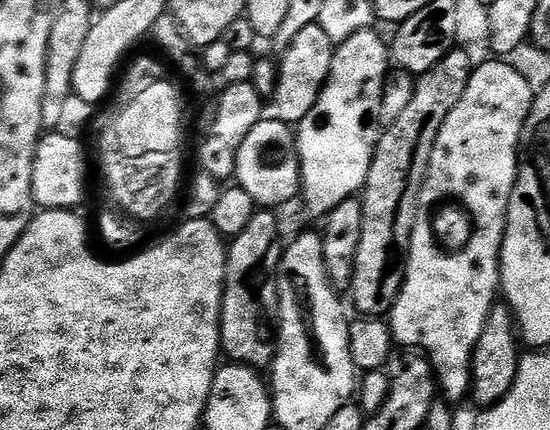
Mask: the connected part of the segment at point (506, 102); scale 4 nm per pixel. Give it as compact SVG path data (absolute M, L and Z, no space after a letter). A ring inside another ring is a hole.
M495 60L495 61L499 61L499 62L483 62L483 63L481 63L481 64L480 64L480 66L479 66L479 63L478 63L478 65L476 65L476 66L475 66L475 67L474 67L474 70L473 70L473 77L472 77L472 78L471 78L471 79L470 79L470 80L469 80L469 88L465 88L465 96L461 96L461 100L460 100L460 101L459 101L459 103L458 103L458 104L457 104L457 108L453 108L453 112L449 112L449 116L448 116L448 117L447 117L447 119L446 119L446 120L445 120L445 124L444 124L444 125L443 125L443 127L442 127L442 128L441 128L441 132L440 132L440 133L439 133L439 135L438 135L438 136L437 136L437 140L436 140L436 141L435 141L435 147L434 147L434 148L433 148L433 156L432 156L432 157L431 157L431 159L430 159L430 160L429 160L429 168L428 168L428 169L427 169L427 175L426 175L426 176L425 176L425 180L424 180L424 181L423 181L423 187L422 187L422 188L421 188L421 192L420 192L420 193L419 193L419 214L418 214L418 216L416 216L416 217L415 217L415 227L414 227L414 228L413 228L413 232L412 232L412 233L411 233L411 251L410 251L410 252L409 252L409 256L408 256L408 257L407 257L407 275L406 275L406 276L405 276L405 280L404 280L404 281L403 281L403 287L402 287L402 288L401 288L401 292L400 292L400 293L399 293L399 298L398 298L398 299L397 299L397 301L396 301L396 302L395 302L395 307L394 307L394 308L392 308L392 310L391 310L391 313L390 313L390 315L389 315L389 325L390 325L390 330L391 330L391 337L392 337L392 339L394 339L394 341L395 341L395 342L396 342L396 343L398 343L398 345L399 345L399 342L400 342L400 344L401 344L401 345L400 345L400 347L403 347L403 348L410 348L410 349L413 349L413 350L418 350L418 351L422 351L422 353L424 353L424 354L426 354L426 356L427 356L427 358L428 358L428 359L429 359L429 360L430 360L430 361L431 361L431 366L432 366L432 368L434 368L434 370L435 370L435 381L436 381L436 383L437 383L437 386L438 386L438 389L439 389L439 390L440 390L440 391L441 391L441 394L442 394L442 397L443 397L443 398L444 398L444 399L446 399L446 401L447 401L447 402L448 402L448 403L451 403L451 404L456 404L456 403L455 403L455 402L459 402L459 401L461 401L461 400L462 400L462 398L464 398L464 399L466 399L466 398L467 398L467 397L468 397L468 395L470 395L470 392L471 392L471 358L472 358L472 357L473 357L473 355L475 355L475 349L476 349L476 348L477 348L477 340L481 340L481 332L482 332L482 331L483 331L483 329L484 329L484 328L485 328L485 324L486 324L486 323L487 323L487 321L488 321L488 320L489 320L489 316L490 316L490 315L491 315L491 308L492 308L492 306L494 306L494 305L496 305L496 302L497 302L497 295L498 295L498 294L499 294L499 293L500 293L500 290L501 290L501 283L500 283L500 280L499 280L499 257L500 257L500 256L501 256L501 248L502 248L502 247L503 247L503 237L504 237L504 236L505 236L505 228L506 228L506 227L507 227L507 209L508 209L508 208L509 208L509 200L510 200L510 199L511 199L511 193L512 193L512 192L513 192L513 188L514 188L514 187L515 187L515 181L516 181L516 180L517 180L517 176L518 176L518 175L519 175L519 156L520 156L520 153L521 153L521 139L522 139L522 137L523 137L523 124L524 124L524 121L525 121L525 119L527 119L527 117L528 117L528 116L529 116L529 112L530 112L530 111L531 111L531 103L532 103L532 101L533 101L533 91L532 91L532 90L531 90L531 88L530 88L530 86L529 86L529 83L528 83L528 81L527 81L527 80L525 80L525 79L523 79L523 78L522 78L522 76L521 76L521 73L520 73L520 72L517 72L517 71L516 71L516 70L515 70L515 69L514 69L514 67L513 67L513 66L512 66L512 65L511 65L511 63L510 63L510 61L507 61L507 60ZM445 196L457 196L457 200L461 200L461 201L462 201L462 202L464 202L464 204L465 204L465 208L466 208L466 209L467 209L467 210L468 210L468 211L469 211L469 212L473 212L473 221L475 221L475 223L476 223L476 224L477 224L477 233L476 233L476 234L475 234L475 235L473 235L473 237L472 237L472 238L467 238L467 239L466 239L466 242L465 242L465 244L467 244L467 247L465 247L465 248L464 248L464 250L459 250L459 249L456 249L456 250L455 250L455 251L454 251L454 252L452 252L452 253L449 253L449 254L446 254L446 253L445 253L445 252L441 252L441 251L439 251L439 249L437 249L437 248L436 248L436 246L435 246L435 245L434 245L434 244L426 244L426 245L427 245L427 246L423 246L423 238L424 238L424 242L425 242L425 236L427 236L427 235L429 235L429 207L431 207L431 205L433 205L433 203L435 203L435 202L439 202L439 201L440 201L440 200L442 200L442 199L443 199L443 197L445 197Z

